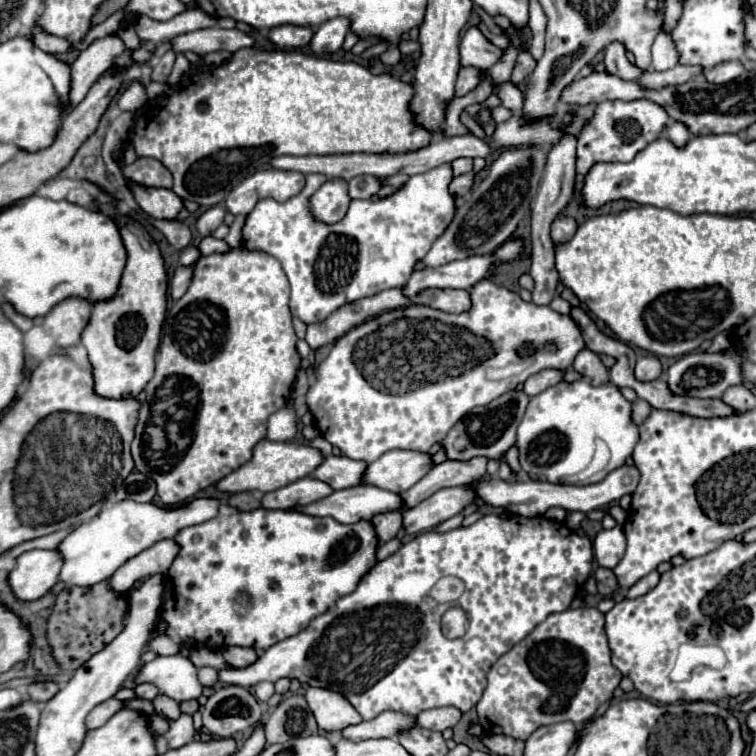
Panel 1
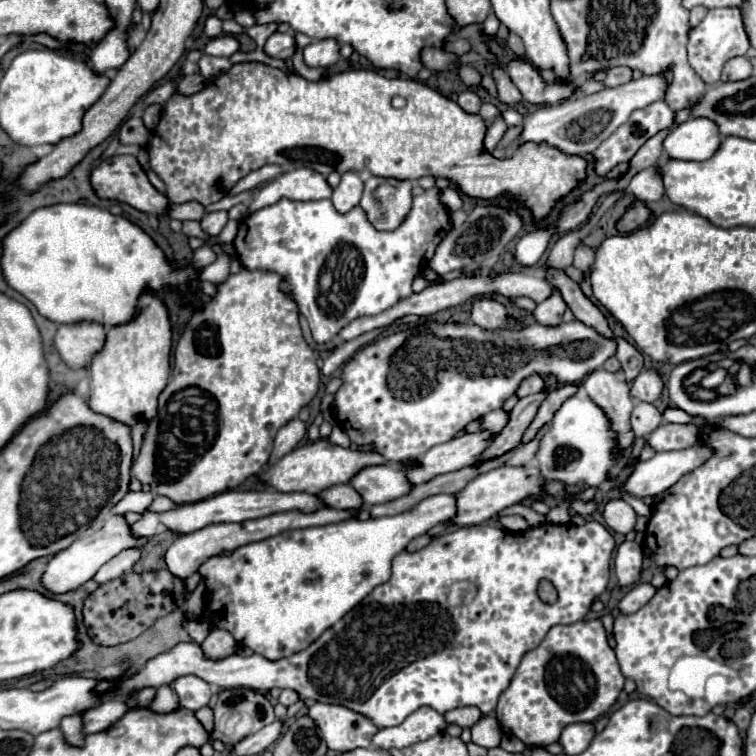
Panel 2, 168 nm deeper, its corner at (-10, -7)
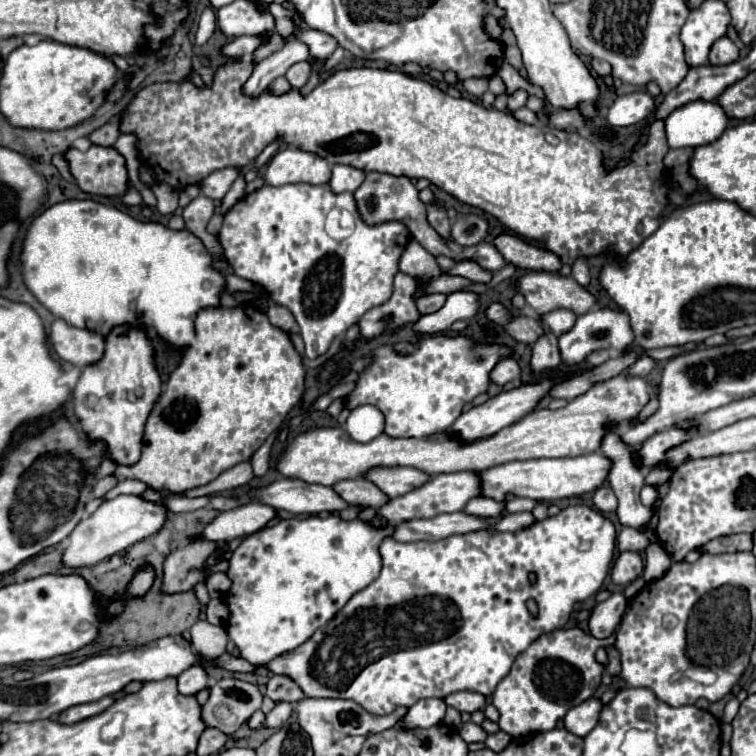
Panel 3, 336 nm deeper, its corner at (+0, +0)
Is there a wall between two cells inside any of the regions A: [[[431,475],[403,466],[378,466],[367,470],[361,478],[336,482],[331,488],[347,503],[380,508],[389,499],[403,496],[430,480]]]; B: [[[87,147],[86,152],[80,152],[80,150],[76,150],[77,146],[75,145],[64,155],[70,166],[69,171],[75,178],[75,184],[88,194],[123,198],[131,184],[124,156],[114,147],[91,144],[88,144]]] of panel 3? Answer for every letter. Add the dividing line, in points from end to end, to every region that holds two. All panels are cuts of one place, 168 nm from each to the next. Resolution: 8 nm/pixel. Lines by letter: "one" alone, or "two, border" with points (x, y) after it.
A: two, border (362, 477), (371, 481), (388, 499)
B: one

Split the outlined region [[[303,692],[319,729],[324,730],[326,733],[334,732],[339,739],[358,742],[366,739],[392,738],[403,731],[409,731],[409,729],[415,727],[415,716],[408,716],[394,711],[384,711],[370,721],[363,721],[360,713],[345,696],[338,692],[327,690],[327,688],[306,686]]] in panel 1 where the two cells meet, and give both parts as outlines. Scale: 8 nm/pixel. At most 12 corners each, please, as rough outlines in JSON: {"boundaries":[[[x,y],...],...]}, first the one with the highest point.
{"boundaries":[[[309,686],[303,692],[319,729],[338,735],[363,722],[342,694]],[[384,711],[350,724],[337,738],[392,738],[415,727],[415,716]]]}

